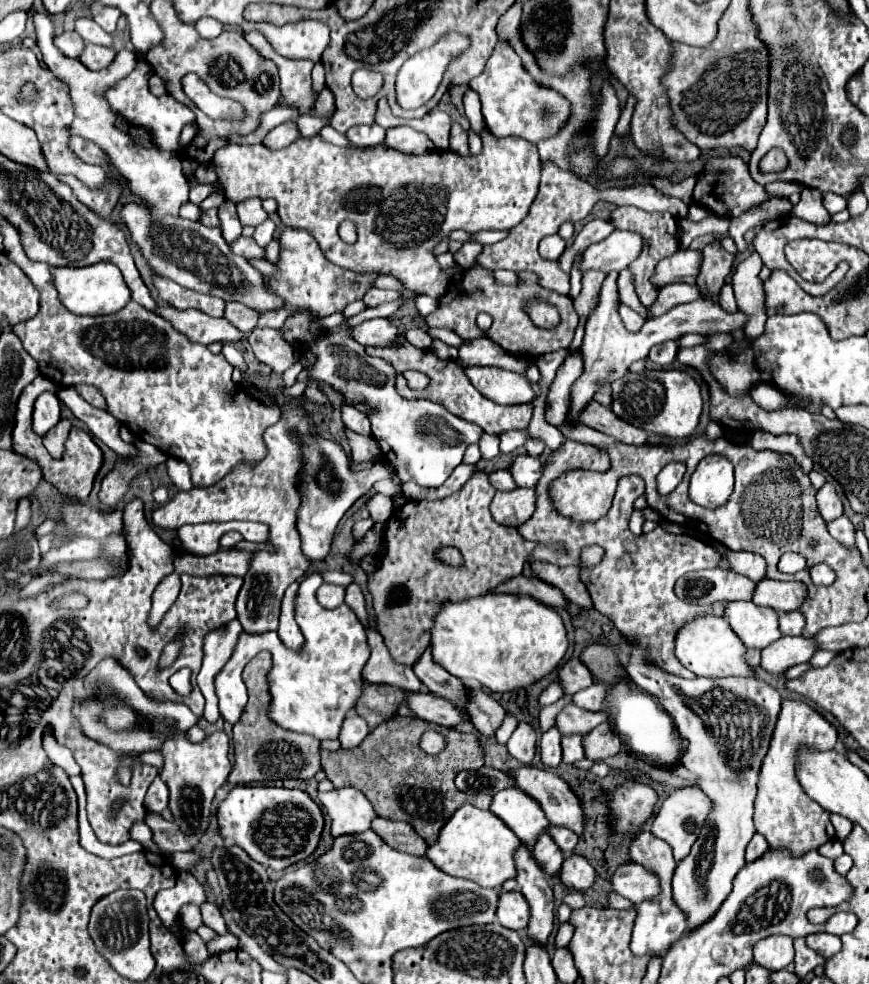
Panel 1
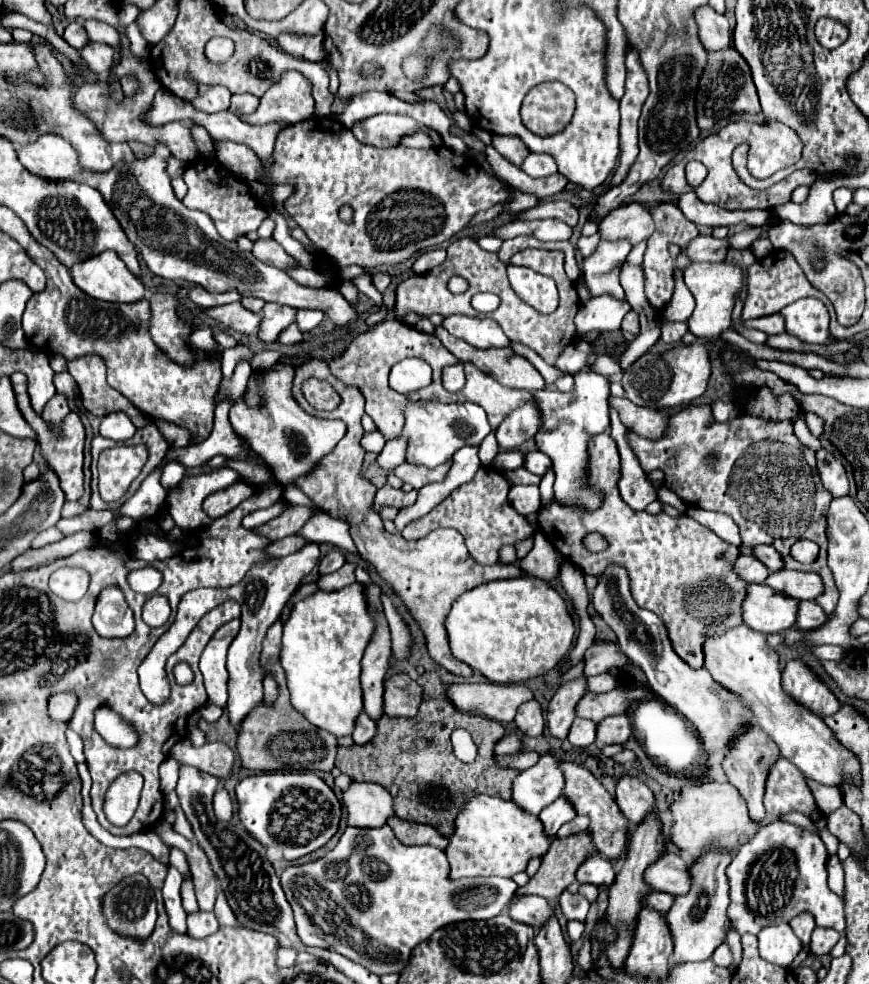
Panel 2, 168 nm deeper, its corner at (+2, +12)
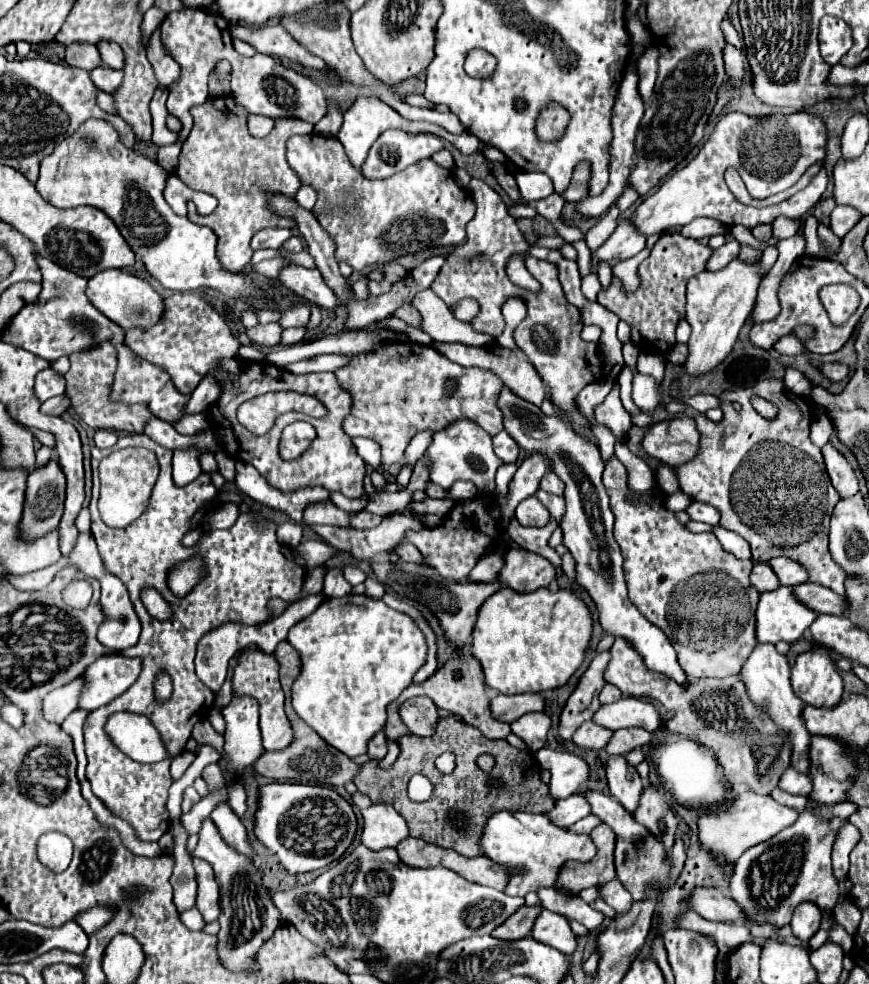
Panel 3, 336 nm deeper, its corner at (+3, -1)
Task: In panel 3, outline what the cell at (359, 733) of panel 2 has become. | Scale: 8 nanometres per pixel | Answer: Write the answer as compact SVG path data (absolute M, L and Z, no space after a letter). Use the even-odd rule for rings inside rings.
M378 731L368 741L368 757L370 759L382 759L384 755L386 755L386 735L384 735L384 731Z

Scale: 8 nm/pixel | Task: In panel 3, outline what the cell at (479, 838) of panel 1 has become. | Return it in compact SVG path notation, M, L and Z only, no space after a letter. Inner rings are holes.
M498 811L494 813L478 841L478 847L484 857L494 861L506 871L508 883L504 893L506 895L520 895L524 897L528 891L536 891L536 887L552 887L560 867L566 861L580 861L586 863L596 855L596 847L588 835L574 835L566 829L554 827L546 815L532 815L532 813L512 813L512 811Z

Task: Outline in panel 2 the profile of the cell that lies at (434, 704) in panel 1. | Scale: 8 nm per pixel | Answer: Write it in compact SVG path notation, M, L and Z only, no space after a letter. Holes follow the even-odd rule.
M451 684L447 690L451 702L463 712L475 712L489 716L497 722L513 722L517 708L533 698L533 692L525 684Z

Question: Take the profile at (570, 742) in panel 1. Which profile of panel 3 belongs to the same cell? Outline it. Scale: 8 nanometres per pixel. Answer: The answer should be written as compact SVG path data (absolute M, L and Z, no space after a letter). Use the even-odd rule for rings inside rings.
M586 721L572 737L574 745L580 747L580 749L592 749L592 751L598 751L602 749L608 739L612 737L612 731L610 729L604 729L592 721Z

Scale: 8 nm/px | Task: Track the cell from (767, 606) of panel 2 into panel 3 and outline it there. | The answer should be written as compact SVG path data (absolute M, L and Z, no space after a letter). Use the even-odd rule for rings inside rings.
M790 587L762 593L756 609L756 639L760 643L798 641L816 613L792 597Z

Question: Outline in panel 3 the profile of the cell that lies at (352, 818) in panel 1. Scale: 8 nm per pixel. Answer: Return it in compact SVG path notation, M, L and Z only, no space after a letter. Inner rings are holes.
M372 803L368 809L362 811L362 819L364 829L360 839L372 851L396 847L402 839L408 837L408 825L392 805Z

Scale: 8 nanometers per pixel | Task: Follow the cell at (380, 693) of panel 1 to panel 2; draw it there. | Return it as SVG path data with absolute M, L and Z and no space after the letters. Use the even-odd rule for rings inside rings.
M395 674L385 680L385 714L391 718L397 716L415 716L419 704L423 702L423 688L411 680L407 674Z

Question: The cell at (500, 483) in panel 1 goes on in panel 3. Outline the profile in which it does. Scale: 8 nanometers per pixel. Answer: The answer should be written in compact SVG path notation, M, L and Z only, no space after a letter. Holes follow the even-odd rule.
M538 489L538 491L534 493L534 497L550 511L550 515L552 515L556 521L560 521L560 515L564 515L564 499L562 499L560 495L552 495L552 493L546 493L546 491Z

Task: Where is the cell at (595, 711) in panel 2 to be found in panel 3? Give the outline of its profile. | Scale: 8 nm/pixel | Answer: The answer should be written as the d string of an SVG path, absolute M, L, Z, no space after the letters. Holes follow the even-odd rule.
M626 695L616 703L602 705L594 713L592 721L600 723L600 727L606 725L610 731L618 731L624 727L642 727L652 733L662 725L660 715L652 703L636 697L626 697Z

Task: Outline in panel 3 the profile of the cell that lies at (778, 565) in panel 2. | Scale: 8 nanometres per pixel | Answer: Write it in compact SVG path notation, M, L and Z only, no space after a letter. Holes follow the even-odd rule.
M774 557L768 563L772 567L772 571L776 573L780 585L786 587L794 587L798 583L804 583L808 579L808 573L804 571L804 567L800 567L798 563L794 563L792 559L784 559L784 557Z

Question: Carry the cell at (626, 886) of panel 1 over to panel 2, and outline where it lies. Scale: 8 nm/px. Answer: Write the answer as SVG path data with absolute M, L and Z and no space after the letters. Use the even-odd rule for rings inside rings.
M665 852L655 864L651 864L645 870L645 882L659 892L669 892L669 894L687 894L691 880L689 880L689 866L691 858L675 856Z

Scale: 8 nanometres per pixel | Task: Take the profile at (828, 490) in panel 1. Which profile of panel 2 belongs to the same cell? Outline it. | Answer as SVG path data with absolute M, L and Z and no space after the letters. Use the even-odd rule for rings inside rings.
M825 448L817 452L817 468L823 480L823 486L835 496L845 496L849 492L849 480L847 480L847 470L845 466Z

